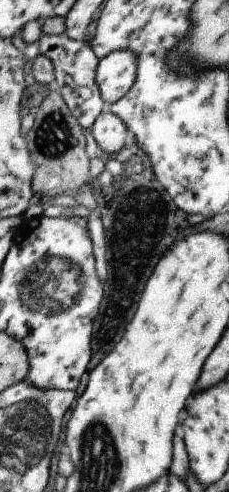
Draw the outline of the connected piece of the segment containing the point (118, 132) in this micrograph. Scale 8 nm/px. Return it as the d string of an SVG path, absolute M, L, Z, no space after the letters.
M106 110L101 113L92 128L92 135L98 144L100 152L105 155L121 151L127 143L129 129L115 113Z

